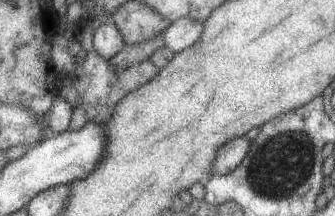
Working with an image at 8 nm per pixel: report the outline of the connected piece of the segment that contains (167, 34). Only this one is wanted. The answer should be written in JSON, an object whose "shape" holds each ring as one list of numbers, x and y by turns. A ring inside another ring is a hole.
{"shape":[[191,17,180,18,164,30,165,47,170,48,174,53,183,52,189,46,193,46,197,40,201,40,203,32,205,32,204,22,197,22]]}

